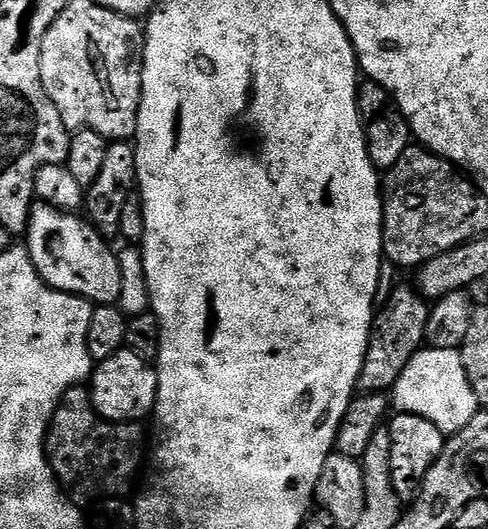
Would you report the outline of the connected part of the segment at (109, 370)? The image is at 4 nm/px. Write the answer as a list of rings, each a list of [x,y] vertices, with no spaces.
[[[127,348],[114,352],[110,360],[95,363],[90,379],[90,397],[92,407],[106,422],[139,423],[156,409],[158,396],[158,376],[151,361],[138,356]]]

